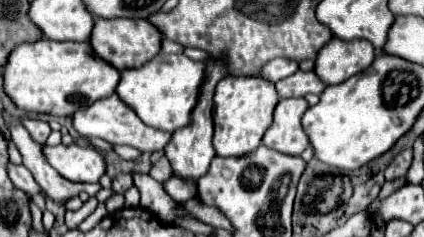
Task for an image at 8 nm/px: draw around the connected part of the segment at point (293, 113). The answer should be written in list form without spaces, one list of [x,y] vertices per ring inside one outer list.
[[[280,99],[274,109],[274,121],[264,133],[262,143],[286,155],[300,155],[310,145],[300,125],[300,117],[306,107],[306,99]]]

